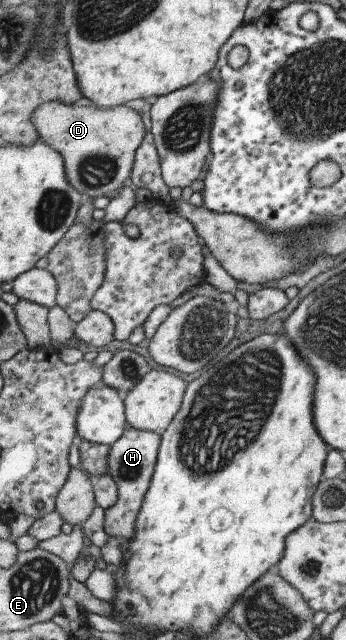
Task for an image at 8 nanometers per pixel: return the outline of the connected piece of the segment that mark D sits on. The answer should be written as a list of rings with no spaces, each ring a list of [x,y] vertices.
[[[44,102],[31,112],[31,124],[37,132],[37,139],[59,152],[59,156],[63,160],[63,172],[65,172],[69,186],[75,188],[83,199],[108,196],[127,183],[125,178],[130,176],[134,152],[146,132],[141,116],[124,105],[101,108],[93,104],[87,107],[77,107],[61,104],[61,102]]]

